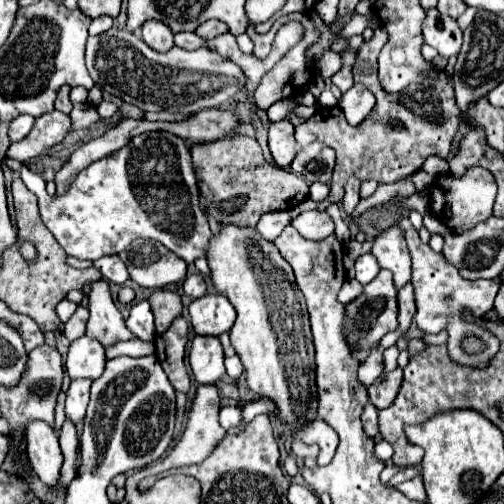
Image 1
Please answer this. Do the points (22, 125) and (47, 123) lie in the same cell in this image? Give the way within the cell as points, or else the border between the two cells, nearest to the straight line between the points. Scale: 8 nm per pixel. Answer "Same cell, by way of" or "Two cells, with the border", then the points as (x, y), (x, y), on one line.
Two cells, with the border (11, 142), (20, 141), (22, 140), (22, 138), (28, 136), (28, 134), (32, 131), (32, 128), (34, 127), (36, 117)

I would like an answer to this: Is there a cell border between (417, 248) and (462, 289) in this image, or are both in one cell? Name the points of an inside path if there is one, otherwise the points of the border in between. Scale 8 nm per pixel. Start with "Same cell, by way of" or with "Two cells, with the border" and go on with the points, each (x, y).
Same cell, by way of (430, 282), (449, 280)

